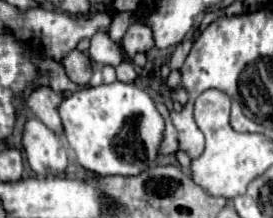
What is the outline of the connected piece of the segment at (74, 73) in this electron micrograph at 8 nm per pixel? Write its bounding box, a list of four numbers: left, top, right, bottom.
[59,49,91,87]

